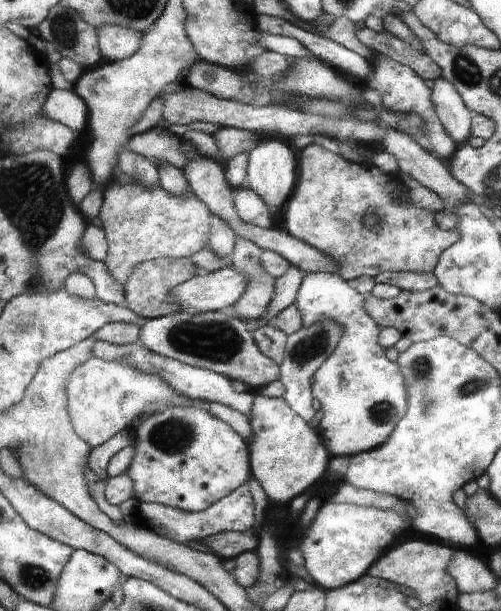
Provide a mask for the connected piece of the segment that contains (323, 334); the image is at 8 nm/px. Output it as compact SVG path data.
M324 320L313 326L307 326L307 328L302 327L298 332L286 338L283 362L279 365L279 381L284 384L285 388L282 398L297 416L307 422L315 416L316 412L312 406L314 399L311 388L313 374L331 356L331 352L339 344L341 334L343 334L343 328L339 324L335 324L331 320Z

